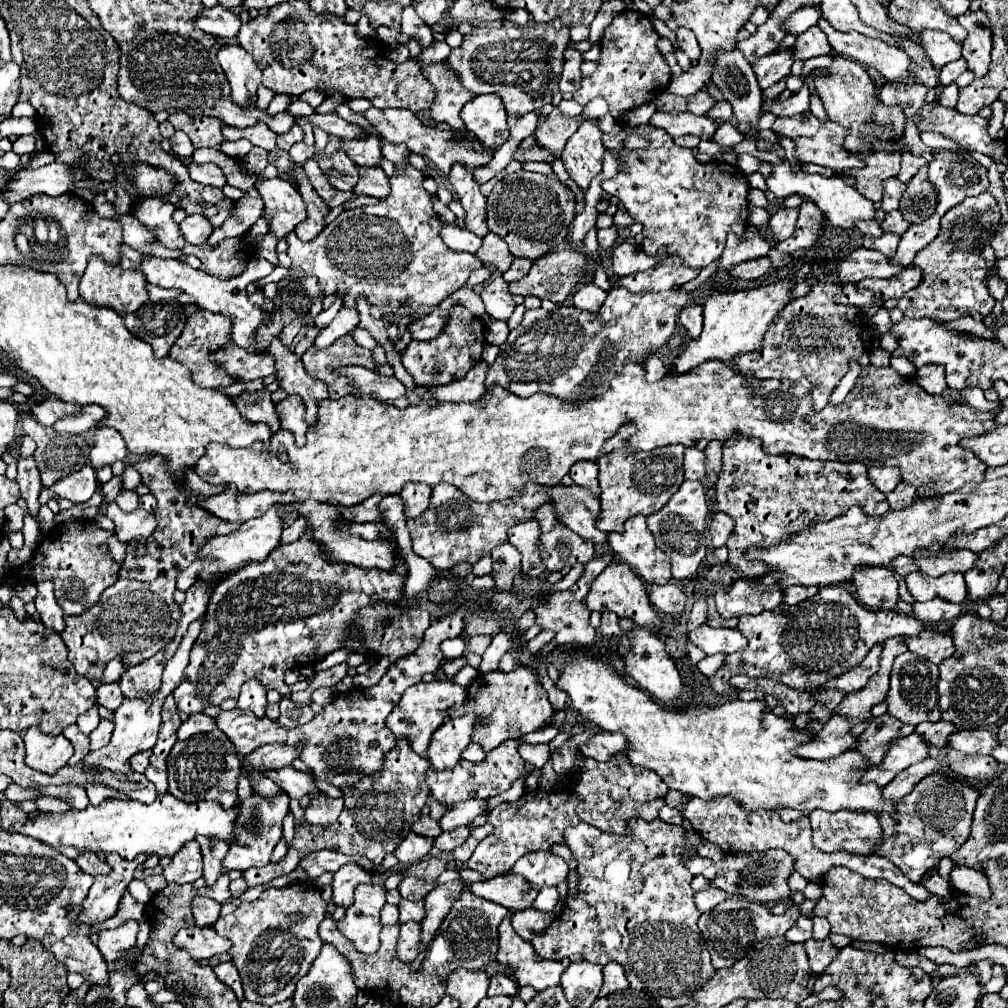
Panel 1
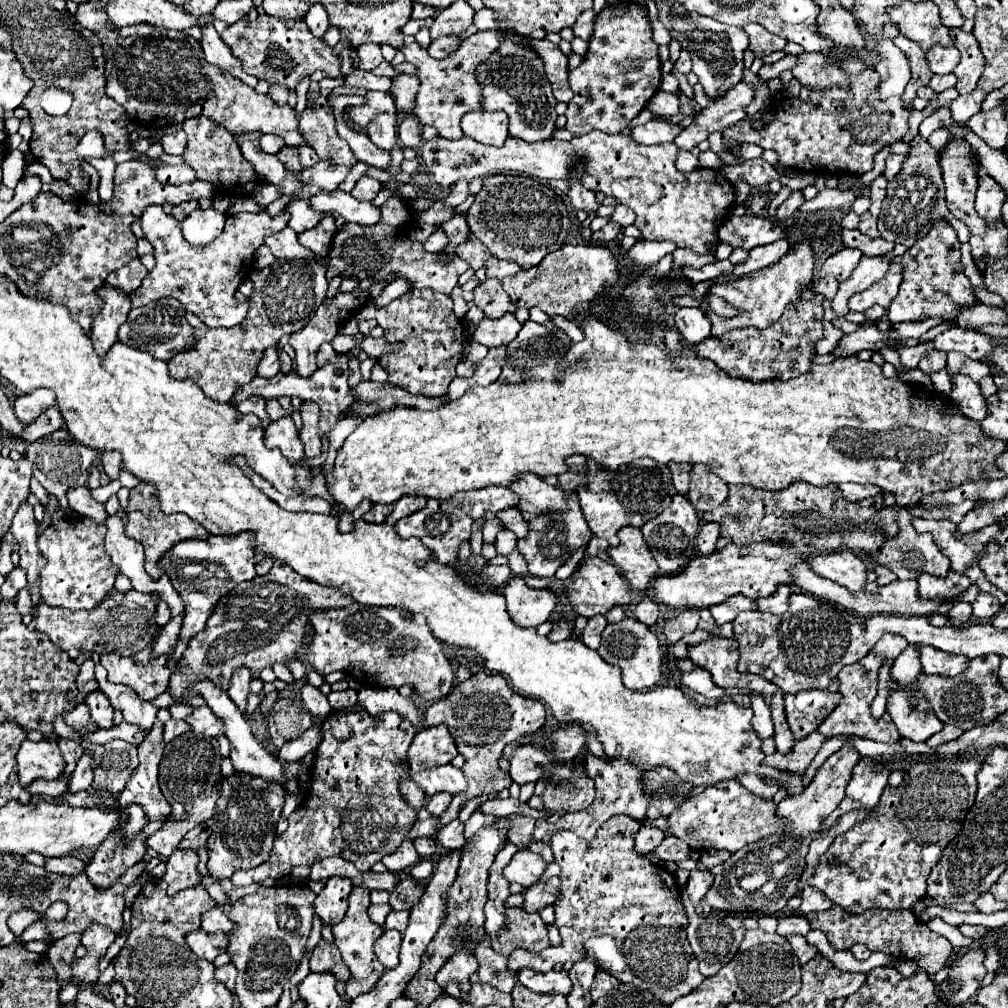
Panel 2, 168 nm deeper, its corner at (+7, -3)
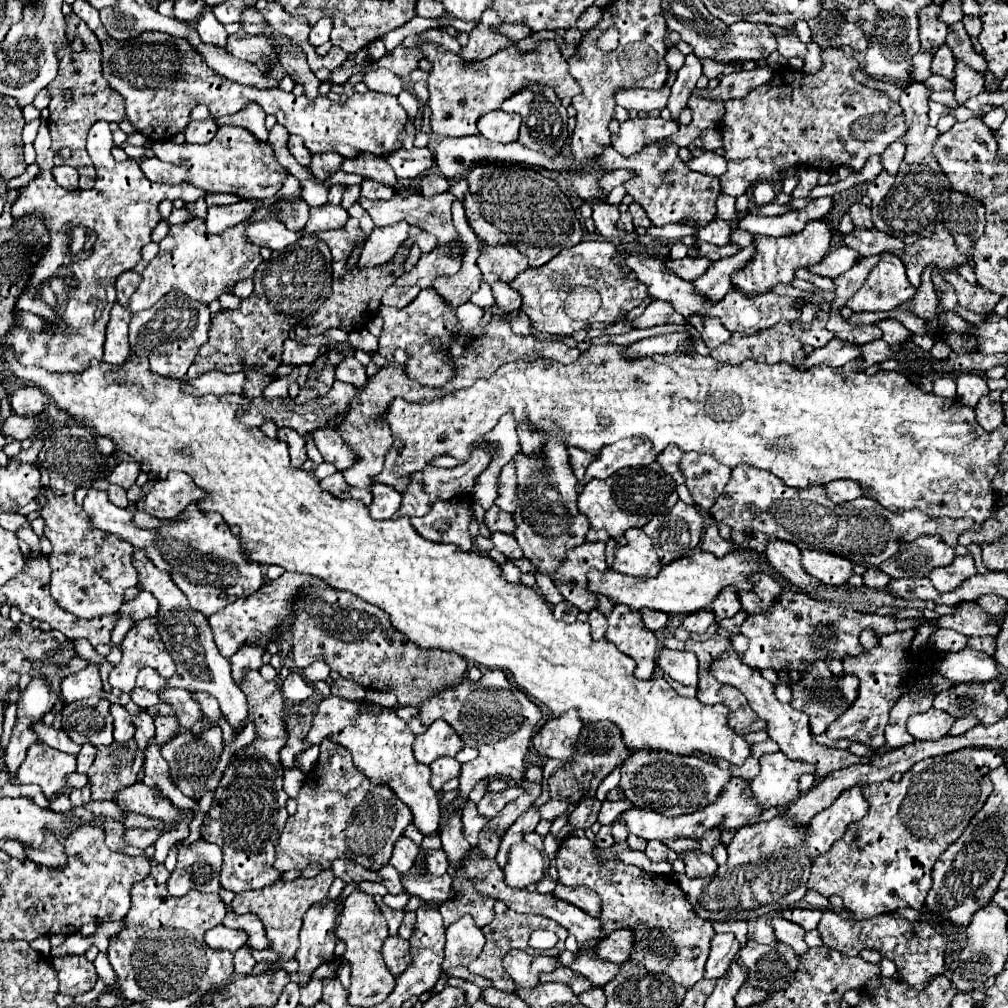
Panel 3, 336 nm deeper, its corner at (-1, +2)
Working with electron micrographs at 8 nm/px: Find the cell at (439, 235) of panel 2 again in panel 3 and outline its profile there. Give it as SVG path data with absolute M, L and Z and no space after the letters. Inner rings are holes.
M420 232L420 234L414 238L414 244L418 244L422 252L432 252L432 250L434 250L434 244L436 244L436 238L434 238L432 234Z

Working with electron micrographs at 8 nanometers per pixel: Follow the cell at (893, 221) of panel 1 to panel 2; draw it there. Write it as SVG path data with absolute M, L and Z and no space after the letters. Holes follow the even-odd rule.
M870 213L860 215L860 225L858 225L858 229L860 229L864 235L878 237L878 221L876 221Z

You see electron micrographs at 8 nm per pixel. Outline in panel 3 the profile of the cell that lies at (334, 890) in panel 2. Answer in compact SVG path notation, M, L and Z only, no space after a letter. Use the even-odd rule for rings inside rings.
M332 900L326 906L314 904L306 916L304 916L304 924L302 924L302 932L300 932L300 948L296 952L296 960L298 960L298 976L300 982L298 986L306 986L310 982L312 972L324 964L330 962L334 958L334 946L336 946L336 936L334 936L334 924L338 918L338 908L340 902Z

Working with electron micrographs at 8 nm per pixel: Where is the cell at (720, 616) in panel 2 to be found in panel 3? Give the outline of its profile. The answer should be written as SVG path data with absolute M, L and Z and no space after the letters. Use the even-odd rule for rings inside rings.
M724 588L722 594L718 594L716 600L712 602L712 612L716 616L716 622L724 618L732 618L738 610L740 610L740 602L738 602L736 588Z

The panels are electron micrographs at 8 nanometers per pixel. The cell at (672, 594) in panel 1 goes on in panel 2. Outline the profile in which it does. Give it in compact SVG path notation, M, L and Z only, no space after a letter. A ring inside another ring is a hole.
M644 597L638 605L636 605L636 609L634 609L634 615L636 615L636 619L638 621L642 621L644 625L654 625L656 623L656 619L658 619L658 615L660 615L660 605L654 601L654 599L650 599L650 597Z

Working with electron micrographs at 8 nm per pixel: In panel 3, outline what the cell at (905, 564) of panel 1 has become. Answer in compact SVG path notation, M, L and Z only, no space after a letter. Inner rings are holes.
M878 568L866 570L866 572L862 574L862 578L864 578L864 584L870 586L870 588L882 588L882 586L886 586L886 584L890 582L890 576L886 576L884 572L880 572Z

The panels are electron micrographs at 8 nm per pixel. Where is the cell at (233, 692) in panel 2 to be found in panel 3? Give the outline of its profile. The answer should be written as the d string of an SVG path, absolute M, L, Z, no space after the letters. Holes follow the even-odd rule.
M244 644L242 648L238 648L238 652L230 658L234 680L240 680L246 670L258 670L262 666L262 654L264 648L258 648L254 644Z

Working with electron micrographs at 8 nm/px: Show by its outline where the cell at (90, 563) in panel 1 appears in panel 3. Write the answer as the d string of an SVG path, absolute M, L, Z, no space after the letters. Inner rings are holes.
M42 488L48 494L48 504L46 508L42 508L40 516L44 518L46 526L44 526L44 536L52 542L52 552L48 556L50 568L52 568L52 582L50 582L50 590L54 600L60 604L60 608L72 612L78 618L96 618L96 616L106 616L106 614L116 614L124 602L124 592L132 586L138 584L138 572L132 566L132 552L134 546L130 542L120 540L114 534L102 532L102 530L90 530L90 518L86 516L86 512L82 510L82 506L76 504L74 494L64 494L60 498L56 498L52 494L50 488Z

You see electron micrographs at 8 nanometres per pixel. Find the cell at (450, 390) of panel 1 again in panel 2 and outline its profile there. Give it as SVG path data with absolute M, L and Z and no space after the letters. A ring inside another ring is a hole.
M362 381L356 385L356 391L360 393L360 401L362 403L370 403L361 405L357 408L356 414L365 418L370 415L378 415L382 411L390 410L390 407L398 405L401 407L418 407L421 410L433 410L440 405L444 405L448 401L448 397L422 397L422 395L414 395L410 391L402 391L398 385L390 385L380 383L380 381Z

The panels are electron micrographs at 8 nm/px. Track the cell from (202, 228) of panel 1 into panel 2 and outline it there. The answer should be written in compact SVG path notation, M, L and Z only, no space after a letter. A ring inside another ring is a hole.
M196 209L182 221L182 233L188 243L202 247L222 233L224 221L226 215L216 209Z

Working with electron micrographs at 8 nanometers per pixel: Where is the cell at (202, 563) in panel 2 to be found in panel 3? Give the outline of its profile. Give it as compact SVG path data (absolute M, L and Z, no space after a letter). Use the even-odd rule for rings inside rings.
M88 490L84 504L84 512L90 516L94 526L102 532L110 532L120 540L132 542L134 548L150 550L146 556L154 562L156 568L166 570L174 584L186 594L192 608L198 608L204 616L210 616L224 606L228 606L226 598L218 594L226 592L228 596L252 595L258 592L264 578L260 572L260 564L246 562L240 554L240 538L230 534L230 528L222 524L222 516L216 512L202 512L196 502L188 504L182 514L160 528L138 528L132 524L132 512L126 508L118 508L108 500L106 492Z

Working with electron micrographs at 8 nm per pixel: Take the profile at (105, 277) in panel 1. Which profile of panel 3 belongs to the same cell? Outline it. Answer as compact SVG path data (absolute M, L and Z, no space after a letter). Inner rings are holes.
M114 304L110 312L110 324L106 328L106 342L104 342L104 362L122 366L130 356L130 342L128 342L128 324L132 312Z

